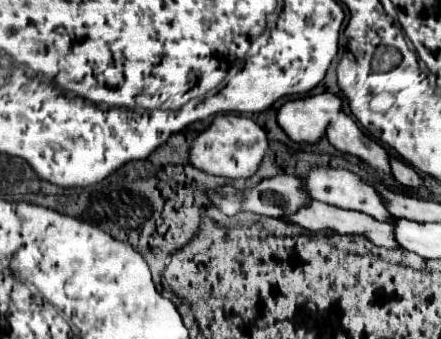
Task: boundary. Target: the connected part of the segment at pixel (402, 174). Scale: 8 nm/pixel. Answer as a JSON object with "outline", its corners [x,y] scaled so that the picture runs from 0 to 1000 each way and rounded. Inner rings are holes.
{"outline":[[[889,466],[889,501],[893,501],[893,525],[921,555],[952,555],[961,543],[961,531],[939,507],[939,496],[930,496],[925,484],[898,466]]]}

